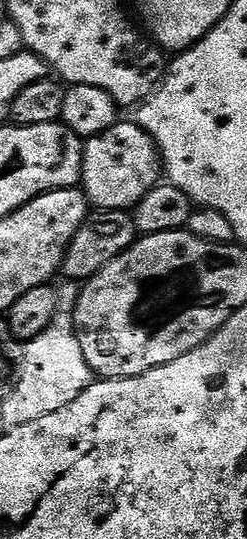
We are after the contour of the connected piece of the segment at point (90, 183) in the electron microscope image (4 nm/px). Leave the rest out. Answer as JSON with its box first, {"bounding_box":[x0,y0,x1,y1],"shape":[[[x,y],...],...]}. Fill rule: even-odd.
{"bounding_box":[80,121,163,212],"shape":[[[118,121],[107,133],[99,133],[95,137],[84,140],[83,169],[81,170],[80,186],[85,198],[97,211],[127,211],[132,212],[153,187],[158,186],[163,179],[163,164],[161,155],[153,138],[144,131],[136,121]]]}

